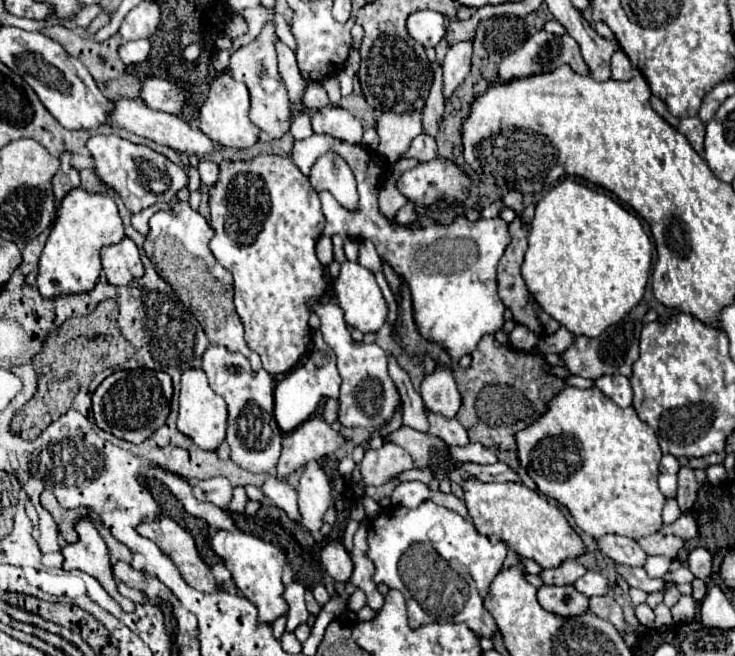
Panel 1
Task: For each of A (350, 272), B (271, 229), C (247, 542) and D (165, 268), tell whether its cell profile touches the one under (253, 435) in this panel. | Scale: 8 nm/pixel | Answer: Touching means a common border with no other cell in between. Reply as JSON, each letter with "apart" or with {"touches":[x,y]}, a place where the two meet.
{"A":"apart","B":{"touches":[267,372]},"C":"apart","D":{"touches":[241,353]}}

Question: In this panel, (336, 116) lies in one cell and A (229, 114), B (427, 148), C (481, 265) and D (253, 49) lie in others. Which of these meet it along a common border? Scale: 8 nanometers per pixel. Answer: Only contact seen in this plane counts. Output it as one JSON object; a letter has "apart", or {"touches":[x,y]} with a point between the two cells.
{"A":"apart","B":"apart","C":{"touches":[337,138]},"D":"apart"}

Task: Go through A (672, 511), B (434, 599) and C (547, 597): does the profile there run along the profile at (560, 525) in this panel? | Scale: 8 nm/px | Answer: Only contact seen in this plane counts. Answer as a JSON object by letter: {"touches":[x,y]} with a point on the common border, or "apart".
{"A":"apart","B":{"touches":[487,536]},"C":"apart"}

